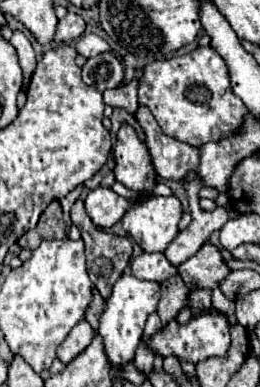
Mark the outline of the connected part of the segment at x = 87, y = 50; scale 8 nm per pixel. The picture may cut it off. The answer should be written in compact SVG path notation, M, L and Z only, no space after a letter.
M94 33L80 37L80 39L78 39L78 43L76 43L76 51L87 59L98 55L98 53L106 53L106 51L110 51L110 53L118 55L118 59L122 59L122 55L120 55L120 53L112 51L112 47L110 47L104 39L100 39L98 35L94 35Z

